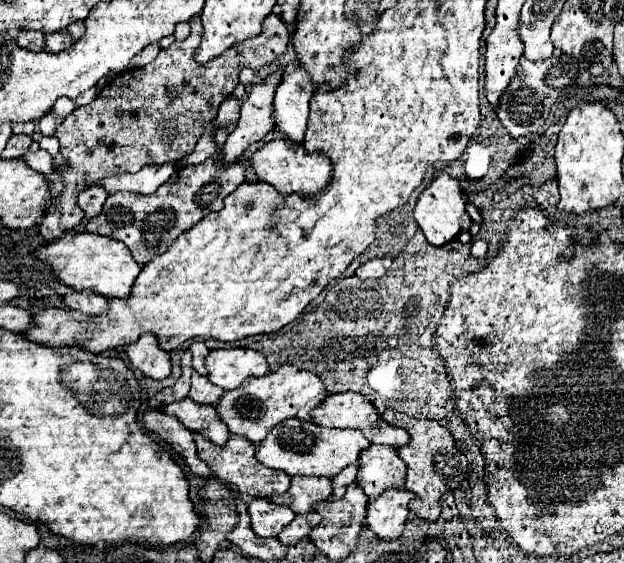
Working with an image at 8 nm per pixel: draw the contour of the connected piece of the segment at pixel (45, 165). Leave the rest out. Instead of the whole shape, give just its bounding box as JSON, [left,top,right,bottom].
[21,150,53,174]

